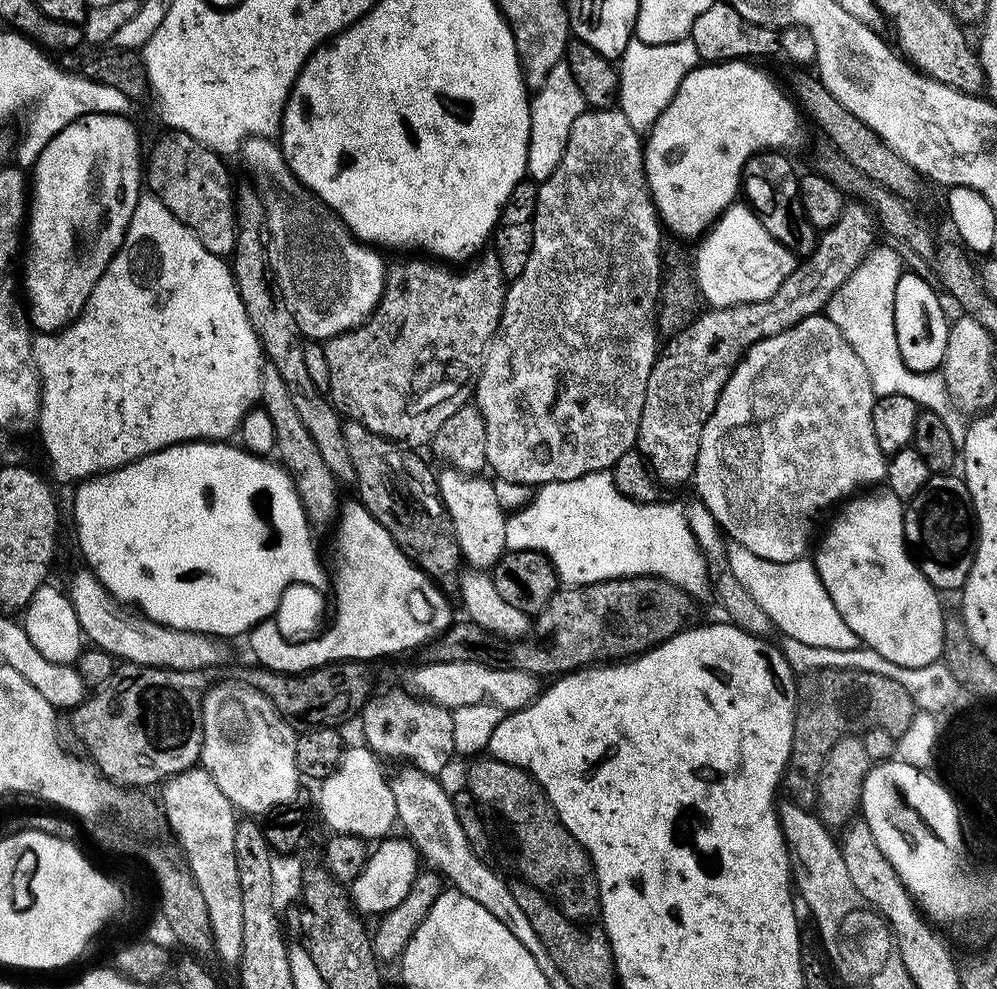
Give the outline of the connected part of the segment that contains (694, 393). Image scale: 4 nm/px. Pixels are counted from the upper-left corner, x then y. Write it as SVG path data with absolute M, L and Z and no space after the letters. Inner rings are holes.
M863 202L845 203L842 218L838 218L834 226L823 229L819 233L816 249L813 250L812 255L797 263L795 270L782 282L782 286L778 286L778 290L774 290L774 294L770 294L770 298L725 308L709 307L708 312L702 313L697 320L695 317L691 323L679 329L669 339L673 340L665 348L663 345L650 370L650 378L646 378L646 402L642 402L642 418L638 422L636 435L636 448L661 485L684 484L687 480L689 483L695 477L702 430L710 414L714 414L714 406L718 406L718 398L727 380L747 349L759 340L790 330L803 319L810 318L816 313L823 313L832 295L842 286L842 282L846 282L846 278L872 251L877 243L876 234L878 235L878 223L873 211Z

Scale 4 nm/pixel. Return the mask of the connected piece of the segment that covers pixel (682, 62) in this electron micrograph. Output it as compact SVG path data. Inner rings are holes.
M631 37L624 49L621 49L621 60L618 60L620 74L619 94L617 96L618 110L626 115L626 120L633 126L636 133L645 135L652 128L654 122L661 116L662 110L677 94L678 86L687 79L693 69L701 63L698 50L695 49L692 39L676 40L674 43L646 43L640 39Z

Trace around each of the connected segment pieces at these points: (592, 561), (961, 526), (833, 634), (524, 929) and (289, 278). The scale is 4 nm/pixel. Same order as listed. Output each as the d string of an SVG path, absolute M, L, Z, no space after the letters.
M611 471L591 472L582 478L574 478L566 482L550 482L541 484L535 489L531 500L521 509L513 511L508 516L508 525L506 526L506 549L517 552L518 550L534 550L543 552L555 566L557 579L566 586L597 584L603 580L621 580L624 576L661 576L663 580L670 581L674 586L678 586L683 592L689 592L694 598L700 598L704 591L709 591L710 580L707 580L709 565L706 563L704 552L698 546L694 534L688 525L688 513L683 507L679 508L676 504L637 504L630 496L623 496L616 489L616 484L612 480Z
M933 474L926 482L926 486L922 486L922 490L918 490L918 494L914 494L914 498L904 504L904 539L914 553L914 559L919 564L924 577L944 594L963 589L966 578L970 574L970 566L976 557L978 535L970 490L959 475L952 475Z
M731 545L726 552L726 562L732 576L738 578L742 586L762 607L767 616L772 620L773 625L780 632L805 644L822 648L833 648L834 650L852 650L861 647L860 639L848 626L845 619L838 613L838 608L833 605L833 599L826 593L826 588L817 574L815 563L808 558L801 558L786 563L774 562L746 551L739 545Z
M411 766L403 767L402 771L389 779L399 827L401 824L405 830L403 833L415 845L421 857L427 863L434 864L432 866L448 882L450 880L449 885L455 891L485 907L506 926L514 938L525 942L535 939L532 925L514 900L509 883L498 877L489 863L478 859L469 846L469 840L458 823L451 795L437 780L431 773Z
M252 136L244 141L238 156L244 159L244 168L252 175L251 183L262 198L270 234L268 261L272 263L272 274L280 297L286 302L290 314L294 314L294 322L298 322L300 335L312 342L323 342L364 323L384 293L386 260L379 256L381 253L364 241L357 240L340 217L294 175L275 139Z

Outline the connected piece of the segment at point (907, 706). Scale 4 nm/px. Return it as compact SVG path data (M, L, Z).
M820 668L803 673L796 685L796 721L792 735L792 753L782 781L790 800L804 809L816 803L816 779L832 747L845 736L863 734L871 728L884 728L899 738L905 734L917 714L916 704L905 686L866 671Z

